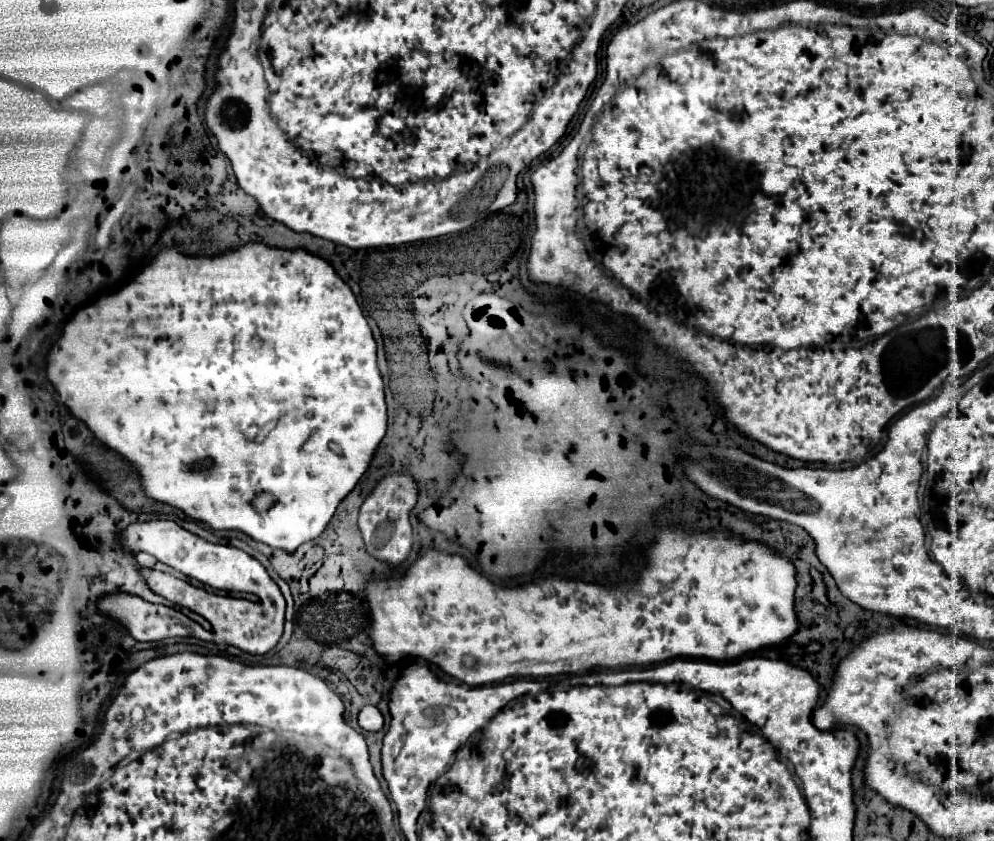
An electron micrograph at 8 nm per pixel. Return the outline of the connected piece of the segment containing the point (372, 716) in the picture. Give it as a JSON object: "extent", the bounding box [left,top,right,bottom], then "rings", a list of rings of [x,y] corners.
{"extent":[359,705,383,731],"rings":[[[365,705],[359,713],[359,725],[365,731],[379,731],[383,727],[383,715],[375,705]]]}

